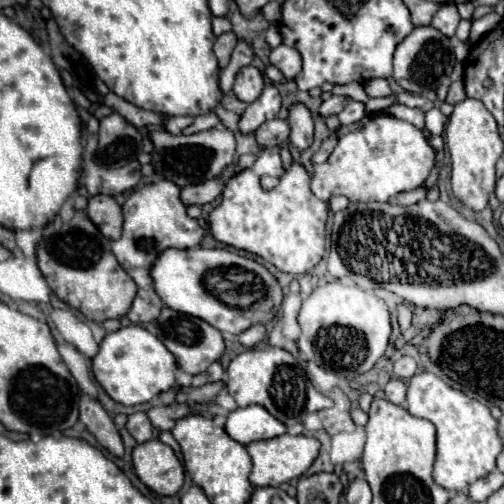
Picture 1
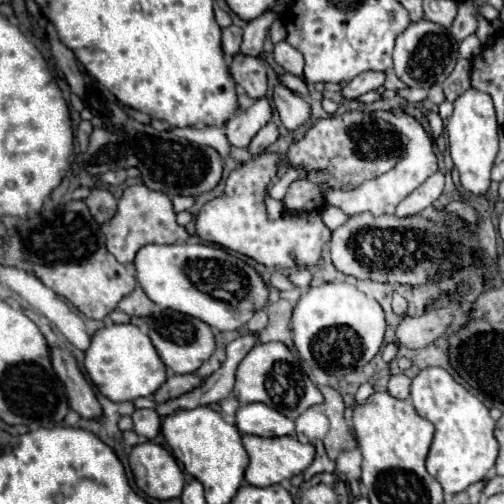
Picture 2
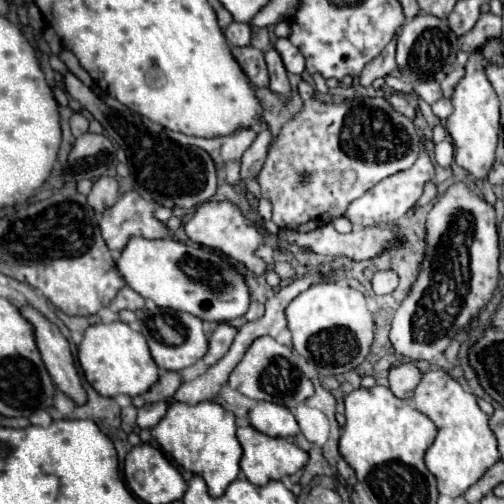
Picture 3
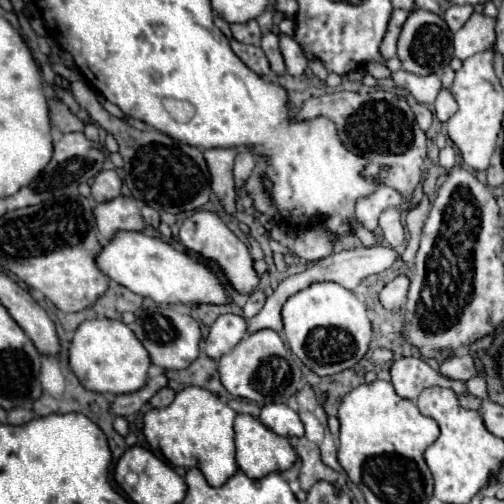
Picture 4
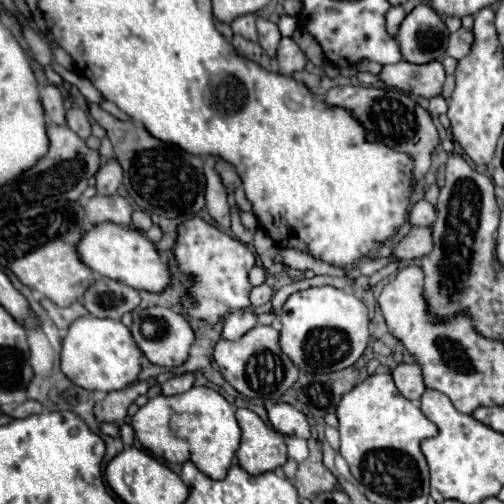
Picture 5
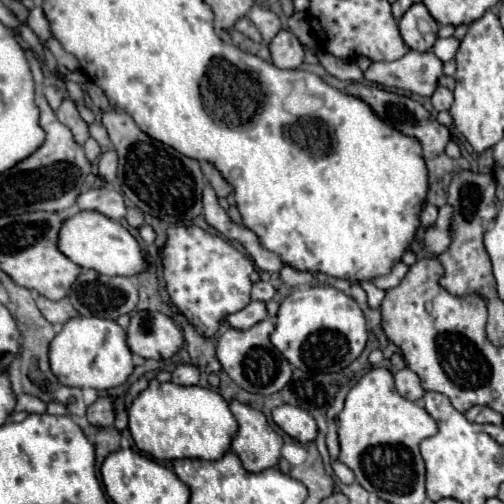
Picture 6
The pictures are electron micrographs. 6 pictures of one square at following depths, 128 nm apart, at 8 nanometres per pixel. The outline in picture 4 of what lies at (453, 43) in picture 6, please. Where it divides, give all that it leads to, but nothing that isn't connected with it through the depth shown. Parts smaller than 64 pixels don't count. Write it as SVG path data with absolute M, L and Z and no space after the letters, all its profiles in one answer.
M472 14L468 22L454 34L454 56L466 60L494 46L494 18Z

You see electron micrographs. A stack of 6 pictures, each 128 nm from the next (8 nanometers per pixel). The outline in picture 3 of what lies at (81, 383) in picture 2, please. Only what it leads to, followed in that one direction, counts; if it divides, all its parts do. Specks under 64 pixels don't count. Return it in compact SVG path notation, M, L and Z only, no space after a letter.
M26 304L20 308L20 314L32 324L34 338L38 344L38 350L42 354L42 360L48 368L48 374L52 376L54 384L70 396L76 404L86 402L86 392L80 386L80 376L74 366L68 340L62 336L56 324L52 324L40 310Z

